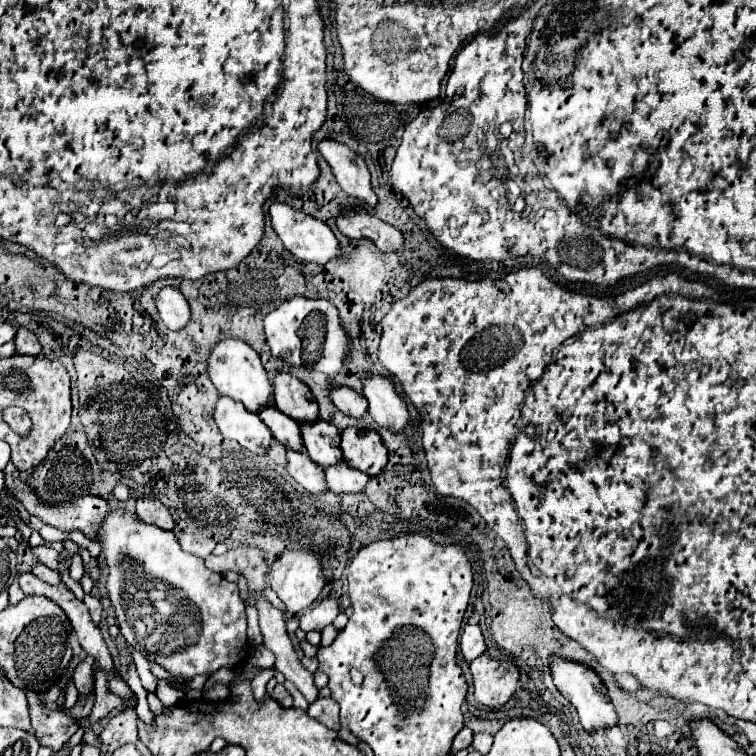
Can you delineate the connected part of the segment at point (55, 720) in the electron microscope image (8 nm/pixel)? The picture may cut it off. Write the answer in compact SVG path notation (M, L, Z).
M37 701L35 705L29 705L31 711L31 723L35 729L35 737L41 745L51 747L53 751L59 751L69 737L79 729L79 723L73 721L63 711L51 711Z

